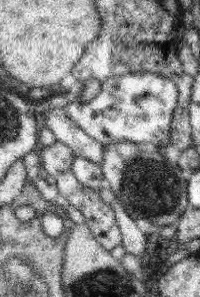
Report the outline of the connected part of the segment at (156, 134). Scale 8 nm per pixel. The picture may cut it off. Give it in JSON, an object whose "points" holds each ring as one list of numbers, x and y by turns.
{"points":[[151,72,129,73,119,77,111,77,101,85,99,94,87,104,73,99,72,103,65,105,65,111,71,117,71,121,77,123,77,126,85,131,85,134,104,146,105,143,119,142,120,140,129,140,146,147,163,146,169,142,172,117,177,108,178,88,175,83]]}

